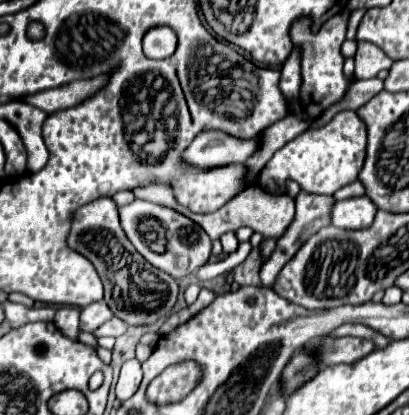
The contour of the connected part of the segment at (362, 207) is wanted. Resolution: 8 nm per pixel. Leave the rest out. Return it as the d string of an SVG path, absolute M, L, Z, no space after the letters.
M358 196L358 198L348 198L342 202L336 202L332 206L332 224L344 230L356 230L356 228L368 228L368 224L372 224L374 214L376 214L376 206L372 204L372 200L368 200L366 196Z

